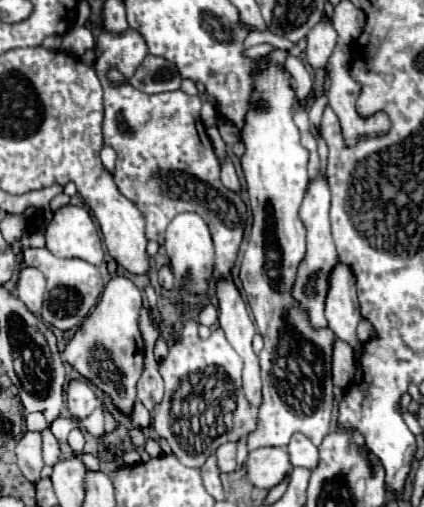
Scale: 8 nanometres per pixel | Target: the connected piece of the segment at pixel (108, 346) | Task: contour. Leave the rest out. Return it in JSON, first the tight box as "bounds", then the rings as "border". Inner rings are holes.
{"bounds":[62,277,144,415],"border":[[[112,277],[94,311],[86,317],[82,327],[62,351],[62,359],[108,393],[114,405],[126,415],[130,415],[136,401],[136,381],[144,367],[144,341],[138,329],[140,307],[140,289],[128,277]]]}

